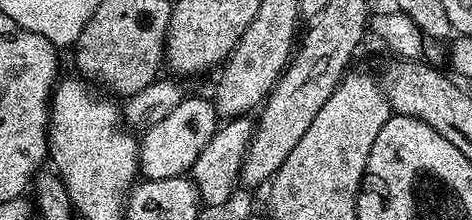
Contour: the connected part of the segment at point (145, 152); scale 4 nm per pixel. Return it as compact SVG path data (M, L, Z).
M184 97L183 102L177 104L177 108L173 108L173 112L169 112L169 116L165 116L165 120L160 120L158 124L148 126L142 135L139 144L140 175L142 175L144 179L152 178L153 180L184 177L184 175L190 171L191 165L197 160L197 156L201 156L201 148L205 148L205 144L209 144L209 140L215 135L216 129L217 115L215 113L214 101L212 101L210 97Z

